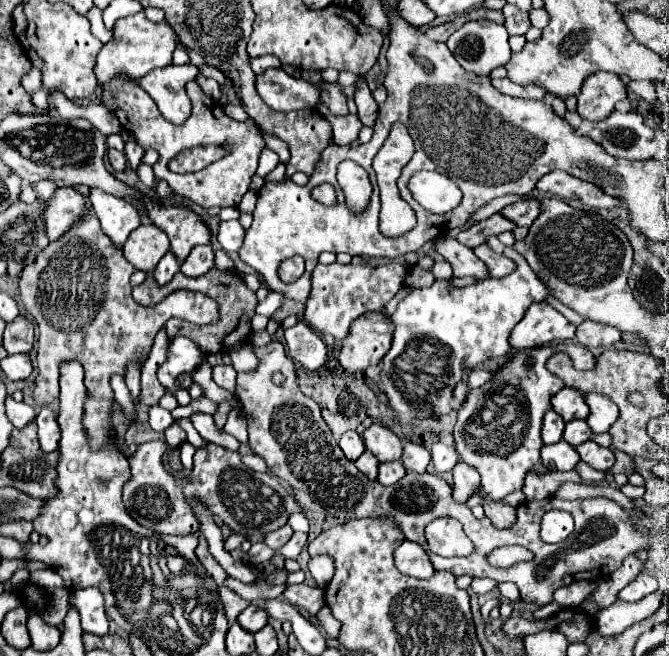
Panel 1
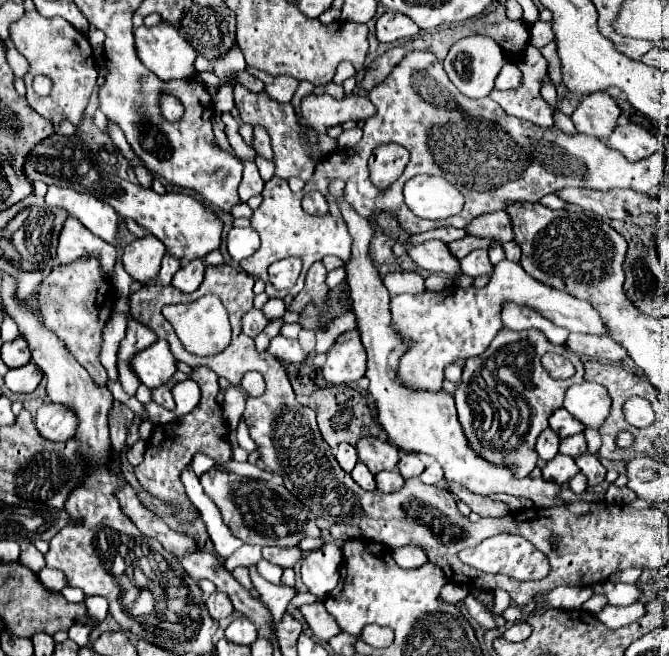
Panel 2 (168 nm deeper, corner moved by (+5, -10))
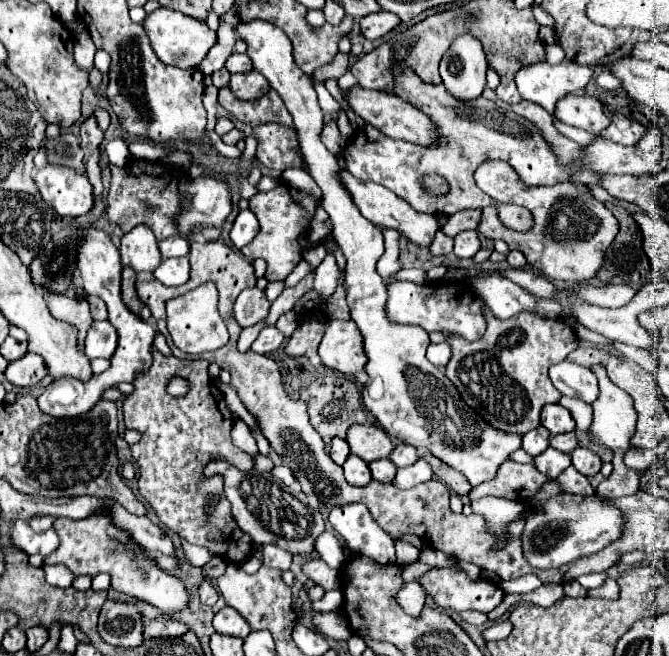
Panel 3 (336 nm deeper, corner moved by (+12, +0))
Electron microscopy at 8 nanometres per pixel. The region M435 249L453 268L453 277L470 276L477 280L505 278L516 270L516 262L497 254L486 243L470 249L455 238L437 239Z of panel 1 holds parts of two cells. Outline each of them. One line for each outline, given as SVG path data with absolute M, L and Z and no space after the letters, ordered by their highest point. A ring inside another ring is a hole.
M455 238L437 239L435 249L452 265L453 277L470 276L475 278L475 281L487 280L491 277L486 264L476 257L473 249L460 244Z
M486 243L473 249L474 254L486 264L489 275L494 278L505 278L516 270L516 262L507 256L497 254Z

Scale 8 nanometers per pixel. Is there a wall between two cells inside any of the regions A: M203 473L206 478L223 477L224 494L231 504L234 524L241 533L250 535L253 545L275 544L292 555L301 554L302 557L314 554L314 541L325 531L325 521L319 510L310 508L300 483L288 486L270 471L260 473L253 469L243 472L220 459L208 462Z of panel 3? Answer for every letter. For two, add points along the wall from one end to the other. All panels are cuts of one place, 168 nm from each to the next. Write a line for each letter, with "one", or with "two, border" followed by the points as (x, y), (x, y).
A: one

